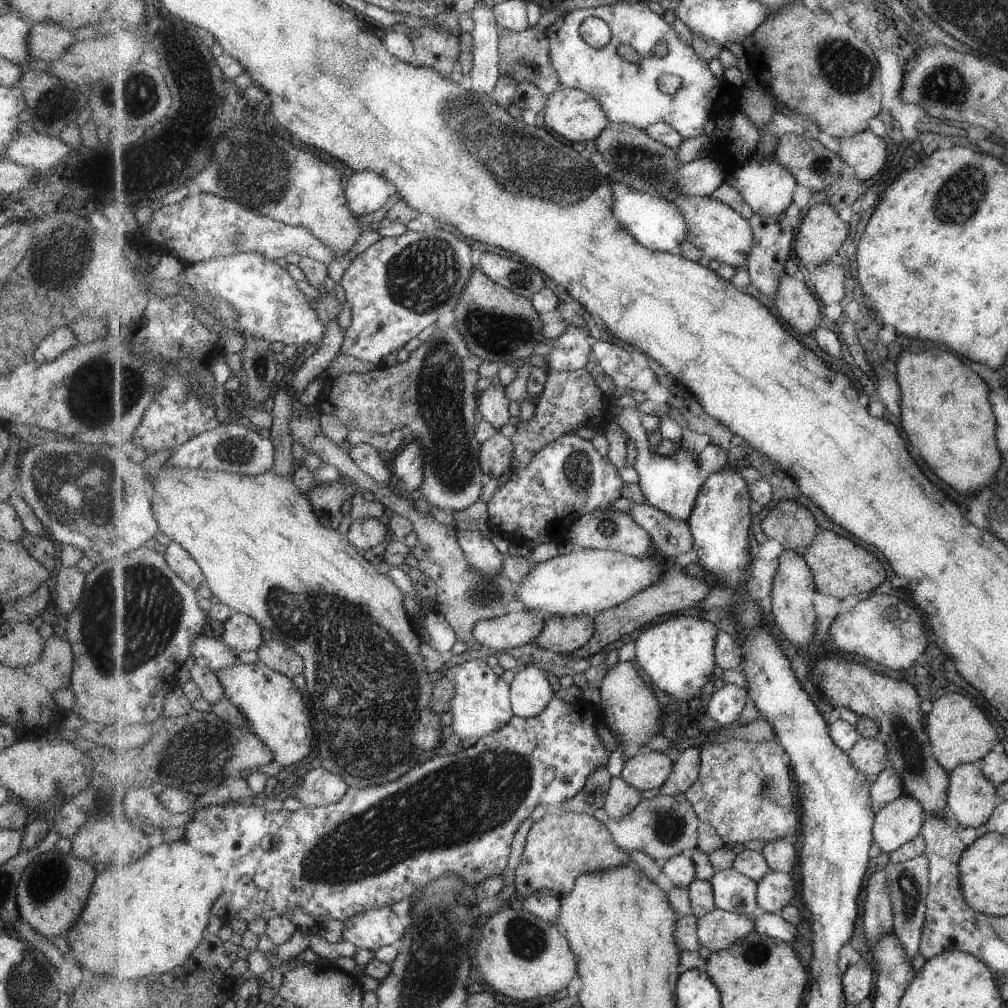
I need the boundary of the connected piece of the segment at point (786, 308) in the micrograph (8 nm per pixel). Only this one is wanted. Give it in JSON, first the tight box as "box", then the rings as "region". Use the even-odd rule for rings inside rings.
{"box":[773,275,823,335],"region":[[[799,275],[783,276],[773,303],[786,324],[795,326],[801,334],[813,335],[823,318],[821,300]]]}

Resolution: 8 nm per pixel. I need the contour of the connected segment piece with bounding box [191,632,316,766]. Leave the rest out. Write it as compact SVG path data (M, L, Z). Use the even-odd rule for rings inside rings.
M201 633L191 639L192 657L195 664L215 671L221 684L224 686L226 697L246 716L249 728L261 739L276 756L275 760L283 766L300 762L307 754L315 754L316 742L312 730L310 711L307 708L305 692L301 692L293 684L291 677L277 672L275 669L264 665L260 660L251 664L239 663L237 652L220 638L215 638L211 633Z

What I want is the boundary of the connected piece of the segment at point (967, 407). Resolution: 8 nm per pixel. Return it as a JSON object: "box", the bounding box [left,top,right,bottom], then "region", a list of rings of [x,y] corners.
{"box":[897,348,1001,496],"region":[[[927,348],[923,354],[921,350],[905,350],[897,366],[903,390],[901,424],[921,458],[939,478],[965,496],[989,486],[1001,466],[1001,452],[997,450],[997,420],[989,402],[987,382],[953,352],[939,350],[937,356],[937,348]]]}

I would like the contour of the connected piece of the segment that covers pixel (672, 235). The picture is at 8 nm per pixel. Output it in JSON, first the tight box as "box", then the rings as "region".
{"box":[612,181,690,256],"region":[[[612,181],[612,187],[615,193],[615,216],[644,247],[654,251],[671,252],[671,254],[682,256],[681,244],[687,239],[690,226],[687,224],[682,210],[673,201],[668,201],[659,193],[650,194],[638,191],[631,185],[617,181]]]}

